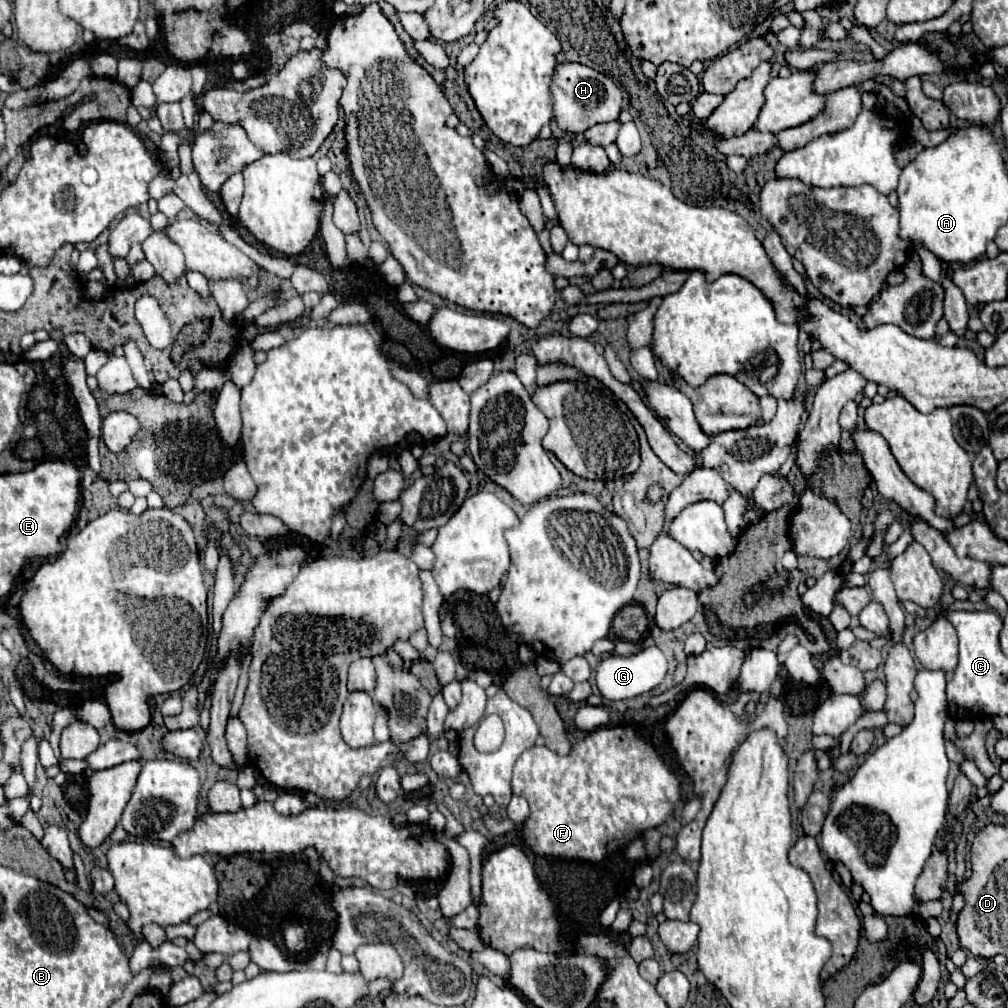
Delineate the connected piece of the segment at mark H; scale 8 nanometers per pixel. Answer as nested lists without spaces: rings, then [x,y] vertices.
[[[558,64],[554,82],[552,82],[552,96],[554,96],[554,116],[562,130],[566,132],[586,132],[590,126],[598,122],[612,122],[618,120],[622,110],[622,92],[618,86],[606,78],[604,74],[584,66],[584,64]]]

